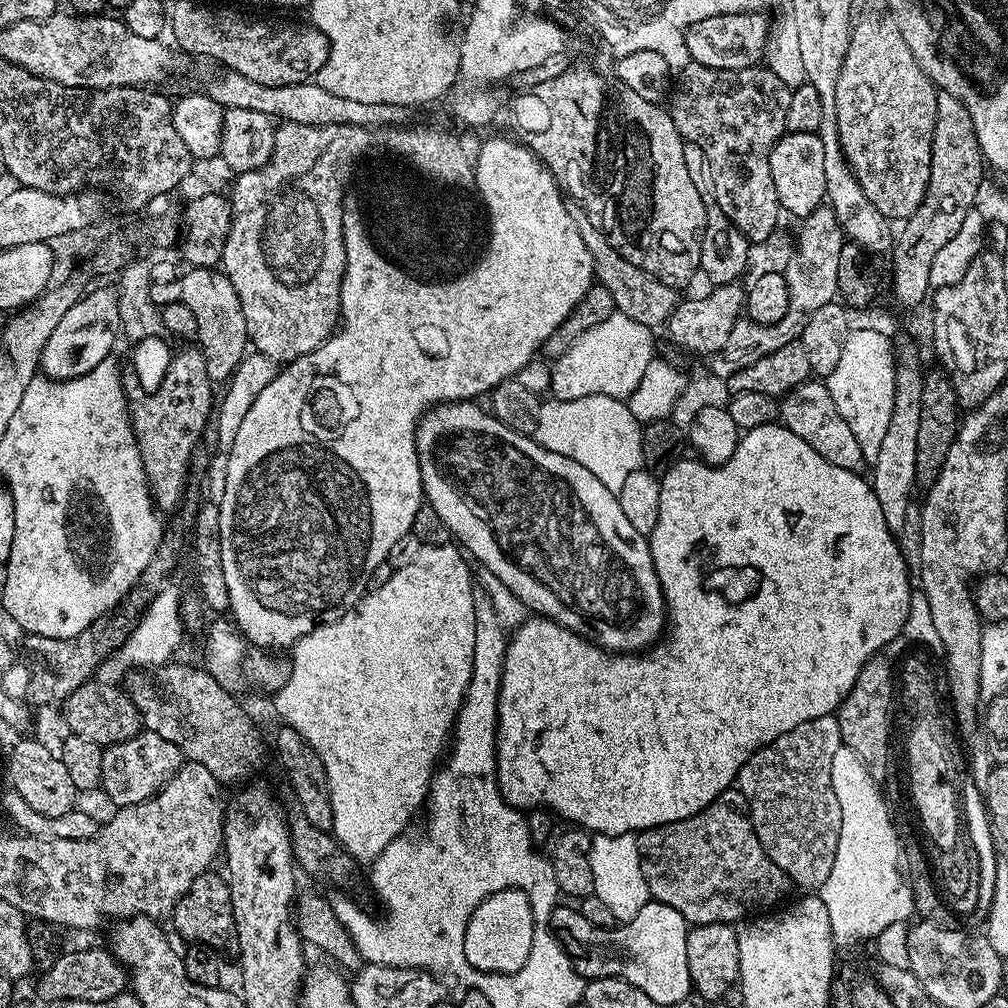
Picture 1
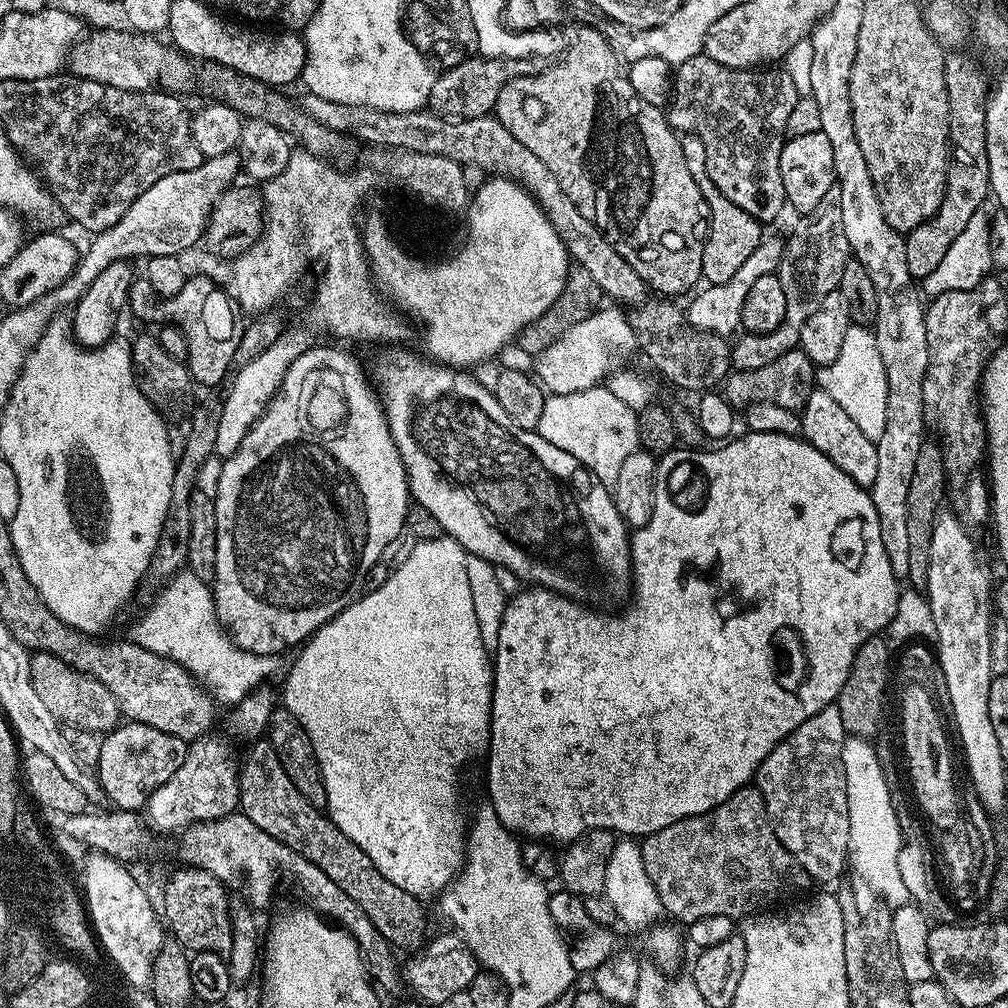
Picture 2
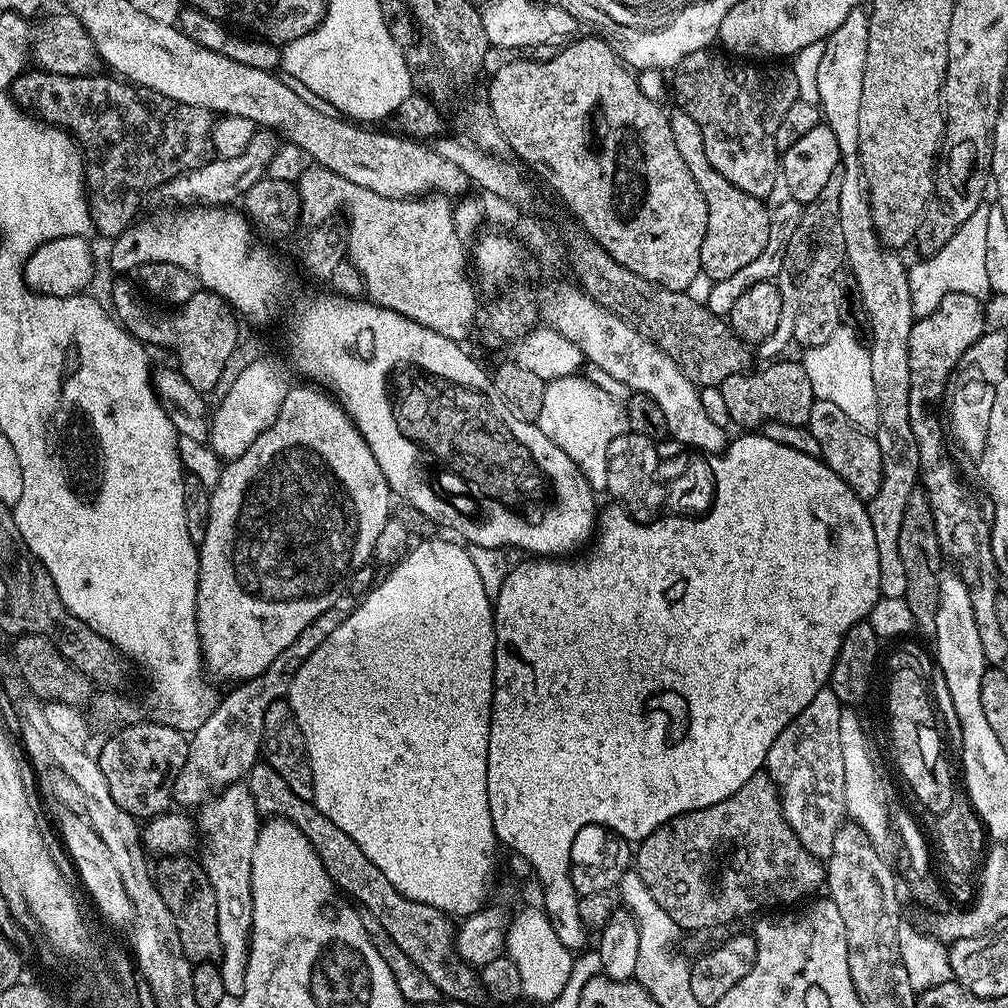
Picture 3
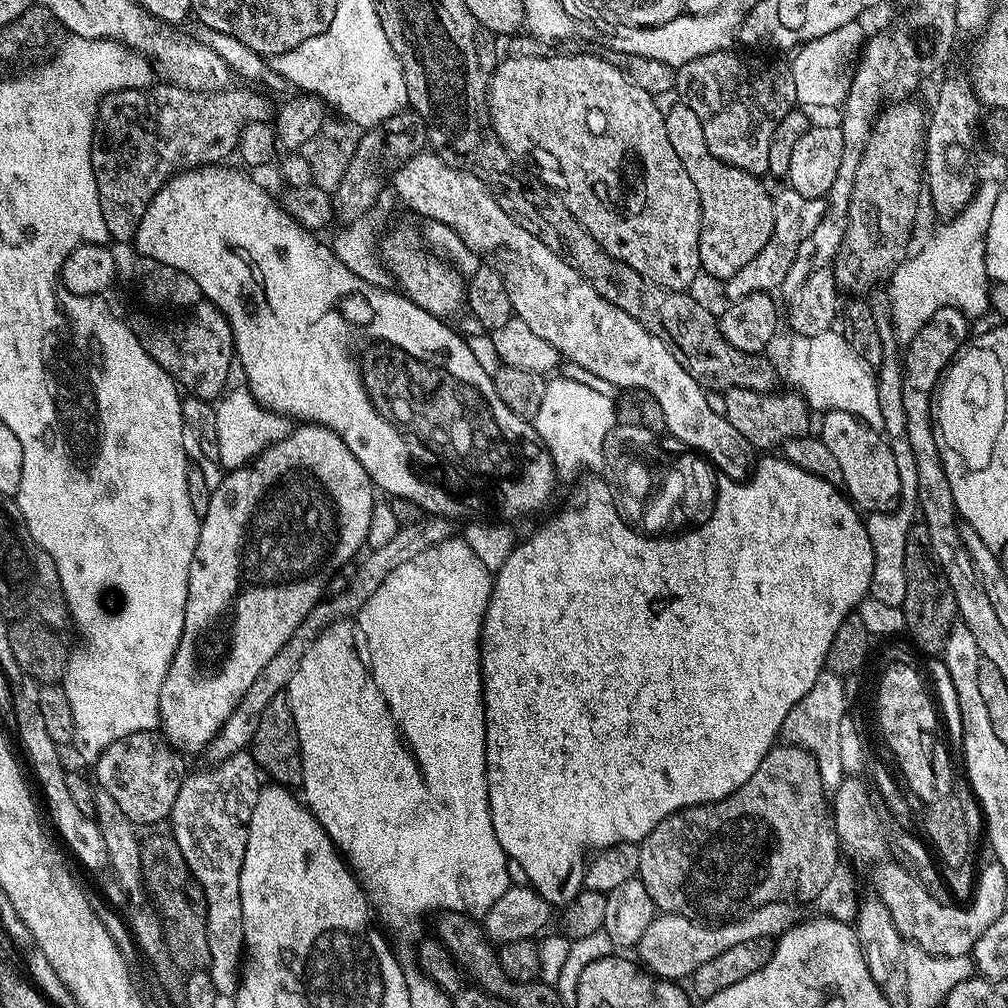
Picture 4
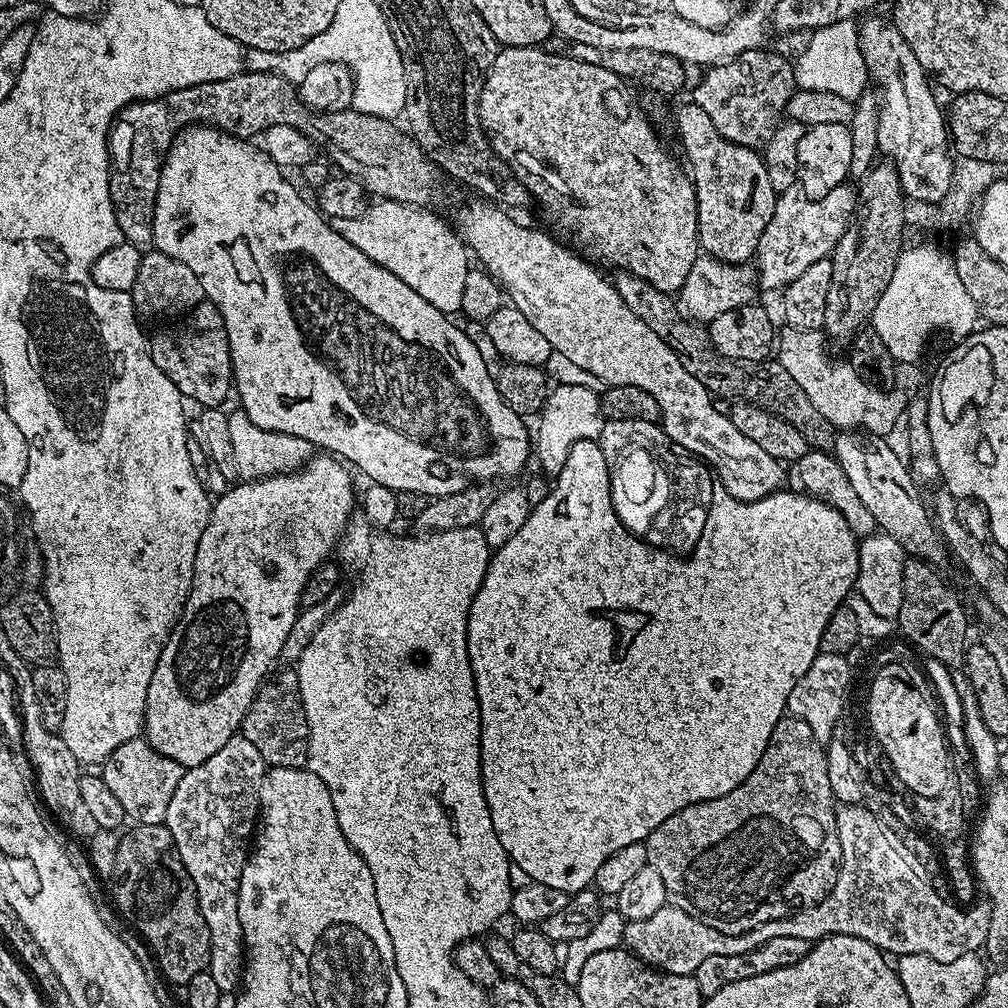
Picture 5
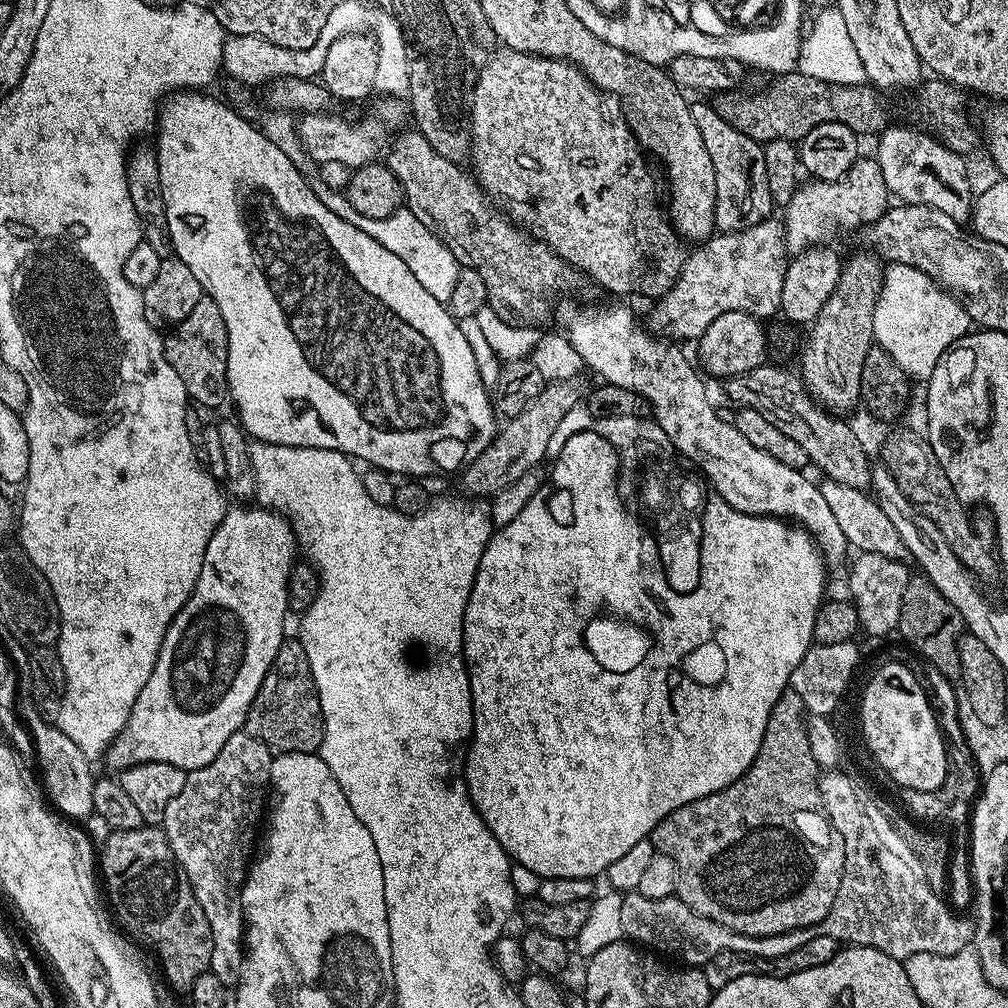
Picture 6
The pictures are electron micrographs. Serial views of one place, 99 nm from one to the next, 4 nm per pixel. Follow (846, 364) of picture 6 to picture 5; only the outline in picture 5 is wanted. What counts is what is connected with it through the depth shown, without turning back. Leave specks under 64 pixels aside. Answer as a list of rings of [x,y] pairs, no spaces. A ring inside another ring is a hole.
[[[888,162],[877,163],[867,176],[863,177],[861,184],[864,185],[859,186],[858,196],[861,201],[868,200],[868,205],[864,208],[864,217],[860,220],[856,240],[851,240],[852,236],[848,234],[843,236],[830,255],[832,277],[830,294],[826,294],[823,331],[831,339],[833,336],[834,339],[844,342],[851,341],[852,337],[871,321],[874,306],[878,306],[878,298],[882,298],[886,286],[890,283],[894,266],[898,266],[898,258],[906,244],[906,197],[896,169]]]

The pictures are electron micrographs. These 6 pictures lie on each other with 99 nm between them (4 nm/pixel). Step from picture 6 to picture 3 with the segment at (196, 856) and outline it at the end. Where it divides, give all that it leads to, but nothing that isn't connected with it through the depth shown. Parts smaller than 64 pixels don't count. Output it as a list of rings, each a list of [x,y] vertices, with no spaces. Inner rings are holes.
[[[237,782],[220,789],[211,798],[199,805],[198,832],[204,836],[204,844],[208,849],[204,852],[202,867],[210,886],[214,886],[214,898],[218,906],[218,942],[222,942],[220,956],[220,973],[225,996],[240,996],[246,990],[246,962],[248,947],[252,941],[252,891],[250,890],[250,866],[254,858],[254,842],[260,833],[261,817],[256,810],[256,803],[250,794],[247,783]]]

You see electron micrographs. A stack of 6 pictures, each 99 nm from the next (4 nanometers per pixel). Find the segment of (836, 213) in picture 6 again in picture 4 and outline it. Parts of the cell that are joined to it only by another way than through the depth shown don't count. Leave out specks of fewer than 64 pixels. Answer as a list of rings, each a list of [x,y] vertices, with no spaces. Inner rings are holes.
[[[783,187],[782,191],[776,192],[772,199],[772,211],[774,226],[766,246],[740,269],[738,274],[732,275],[724,282],[723,288],[729,301],[744,298],[750,292],[775,291],[779,289],[785,280],[785,272],[789,269],[792,261],[791,253],[797,245],[808,236],[810,230],[818,224],[821,214],[824,213],[825,203],[819,199],[806,199],[798,194],[793,188]],[[778,250],[786,250],[785,254],[778,254]]]

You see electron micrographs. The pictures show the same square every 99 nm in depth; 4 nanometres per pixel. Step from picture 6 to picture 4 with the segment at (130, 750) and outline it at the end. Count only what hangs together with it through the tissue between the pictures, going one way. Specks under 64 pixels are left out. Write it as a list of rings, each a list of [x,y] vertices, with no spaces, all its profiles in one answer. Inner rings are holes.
[[[307,422],[293,427],[292,433],[286,438],[273,440],[272,445],[262,455],[255,456],[249,464],[233,467],[223,477],[221,485],[212,490],[210,506],[200,521],[198,546],[190,562],[186,622],[183,626],[182,638],[170,664],[170,670],[166,674],[166,682],[162,686],[160,695],[160,728],[177,752],[181,754],[203,753],[207,749],[209,742],[218,734],[218,730],[222,730],[226,718],[230,718],[237,700],[242,698],[242,694],[246,694],[246,690],[250,690],[254,678],[262,674],[266,662],[270,662],[270,658],[274,658],[274,654],[278,654],[278,650],[286,646],[286,638],[290,638],[290,634],[298,630],[298,622],[302,622],[302,618],[306,618],[306,614],[310,614],[313,606],[325,595],[330,580],[340,568],[355,561],[361,555],[360,547],[363,549],[368,542],[370,514],[374,514],[374,506],[377,503],[377,489],[366,474],[362,462],[358,462],[358,458],[350,452],[346,442],[334,430],[324,428],[321,424]]]

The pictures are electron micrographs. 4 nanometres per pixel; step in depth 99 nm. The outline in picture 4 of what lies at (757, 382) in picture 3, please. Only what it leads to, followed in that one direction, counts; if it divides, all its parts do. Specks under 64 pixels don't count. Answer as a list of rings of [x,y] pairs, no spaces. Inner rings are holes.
[[[729,388],[724,392],[726,398],[726,410],[724,417],[742,434],[742,438],[753,449],[772,450],[775,446],[783,445],[784,441],[798,439],[807,436],[813,431],[814,416],[804,401],[804,397],[795,390],[789,392],[759,392],[758,390],[746,390],[745,388]]]

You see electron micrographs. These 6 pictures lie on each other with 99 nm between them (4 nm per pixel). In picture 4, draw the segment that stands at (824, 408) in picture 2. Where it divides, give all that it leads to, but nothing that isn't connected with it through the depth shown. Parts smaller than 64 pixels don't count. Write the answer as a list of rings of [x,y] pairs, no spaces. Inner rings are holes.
[[[830,410],[819,417],[818,437],[838,461],[842,472],[843,491],[857,509],[868,514],[887,512],[901,499],[898,466],[894,466],[894,454],[890,454],[887,439],[877,429],[868,427],[858,417],[842,410]]]

